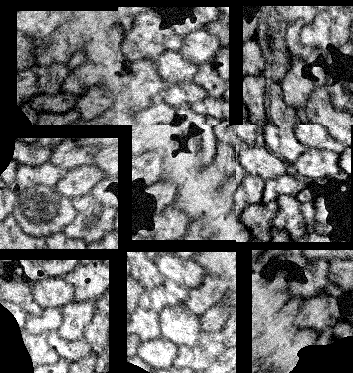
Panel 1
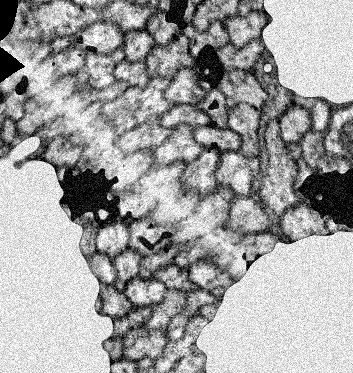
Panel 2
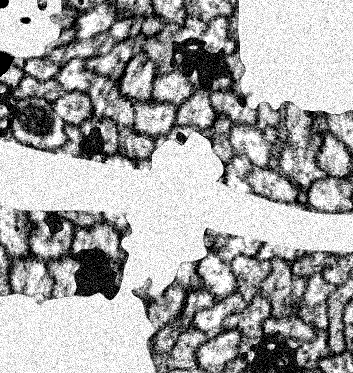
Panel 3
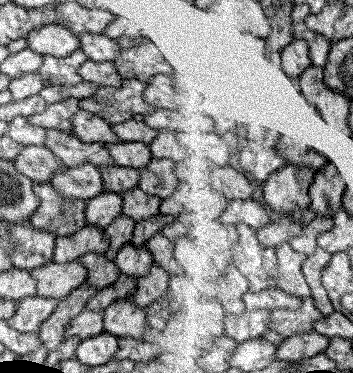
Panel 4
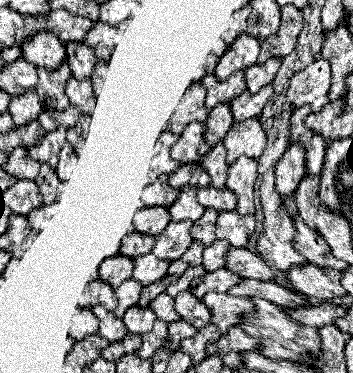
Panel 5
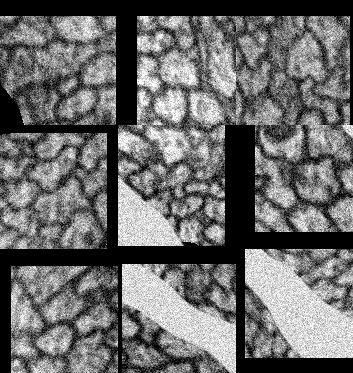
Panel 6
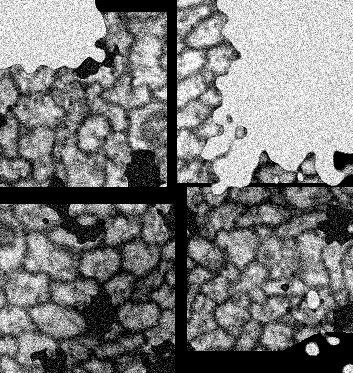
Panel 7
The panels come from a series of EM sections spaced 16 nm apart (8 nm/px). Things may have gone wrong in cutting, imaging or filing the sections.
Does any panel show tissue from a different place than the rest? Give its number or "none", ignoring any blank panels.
none

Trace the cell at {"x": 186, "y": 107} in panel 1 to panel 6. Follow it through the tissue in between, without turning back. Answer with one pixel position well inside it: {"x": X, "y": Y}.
{"x": 97, "y": 318}

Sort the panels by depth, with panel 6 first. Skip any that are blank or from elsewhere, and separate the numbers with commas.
6, 7, 2, 5, 4, 3, 1

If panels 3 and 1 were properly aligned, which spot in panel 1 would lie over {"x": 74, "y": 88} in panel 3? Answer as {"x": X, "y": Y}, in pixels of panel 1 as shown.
{"x": 75, "y": 165}

